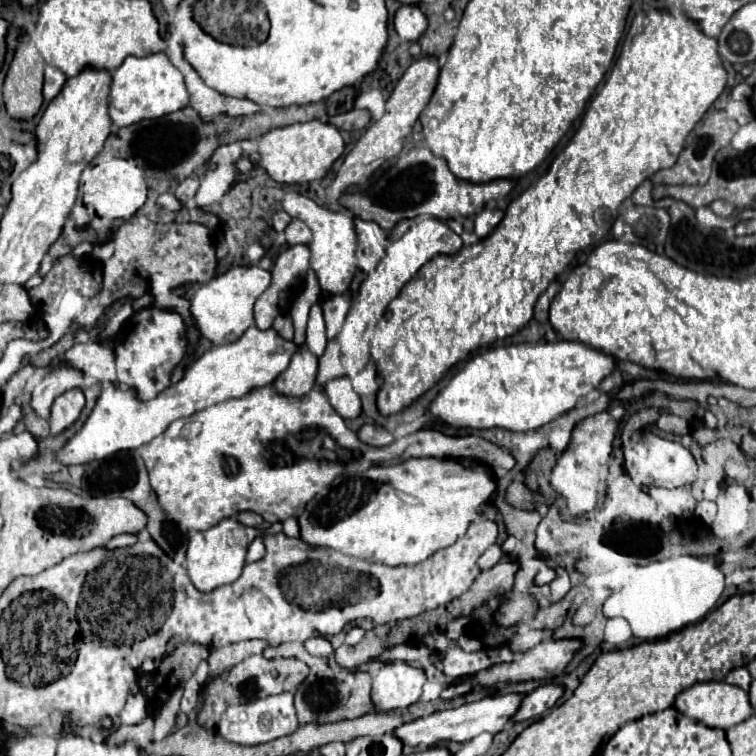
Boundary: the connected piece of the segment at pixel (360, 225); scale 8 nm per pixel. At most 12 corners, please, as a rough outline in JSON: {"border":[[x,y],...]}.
{"border":[[356,222],[356,254],[366,254],[364,270],[372,268],[388,246],[376,222]]}

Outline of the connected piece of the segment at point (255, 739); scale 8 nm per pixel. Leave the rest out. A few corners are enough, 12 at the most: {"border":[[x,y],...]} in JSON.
{"border":[[294,696],[228,706],[222,738],[264,744],[298,728]]}

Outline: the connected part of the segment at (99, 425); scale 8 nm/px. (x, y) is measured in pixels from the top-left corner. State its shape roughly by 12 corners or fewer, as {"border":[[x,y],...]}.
{"border":[[252,326],[152,400],[104,384],[56,458],[134,451],[178,418],[272,384],[298,346]]}

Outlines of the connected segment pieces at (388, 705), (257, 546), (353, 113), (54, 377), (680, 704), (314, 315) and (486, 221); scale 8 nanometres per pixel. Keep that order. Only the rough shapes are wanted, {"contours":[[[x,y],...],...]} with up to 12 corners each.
{"contours":[[[390,662],[372,678],[376,710],[420,700],[426,674]],[[258,536],[246,554],[246,562],[256,562],[264,556],[264,544]],[[354,108],[330,118],[338,130],[362,130],[372,122],[368,110]],[[52,364],[32,392],[36,416],[48,418],[54,398],[84,384],[80,370]],[[700,682],[674,708],[708,728],[728,730],[754,714],[748,694]],[[310,312],[306,344],[316,356],[326,348],[322,312]],[[482,210],[474,218],[474,234],[490,236],[504,212]]]}

